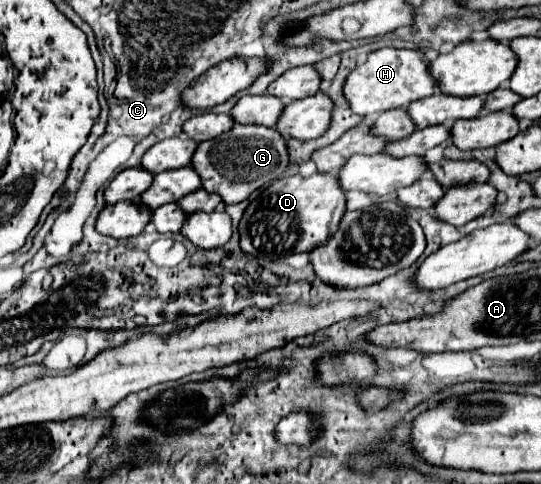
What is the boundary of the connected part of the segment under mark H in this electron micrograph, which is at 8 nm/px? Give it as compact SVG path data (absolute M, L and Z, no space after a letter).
M384 47L370 53L368 59L346 77L342 93L354 113L382 113L388 109L402 109L406 103L430 97L434 93L434 79L430 79L420 51Z

